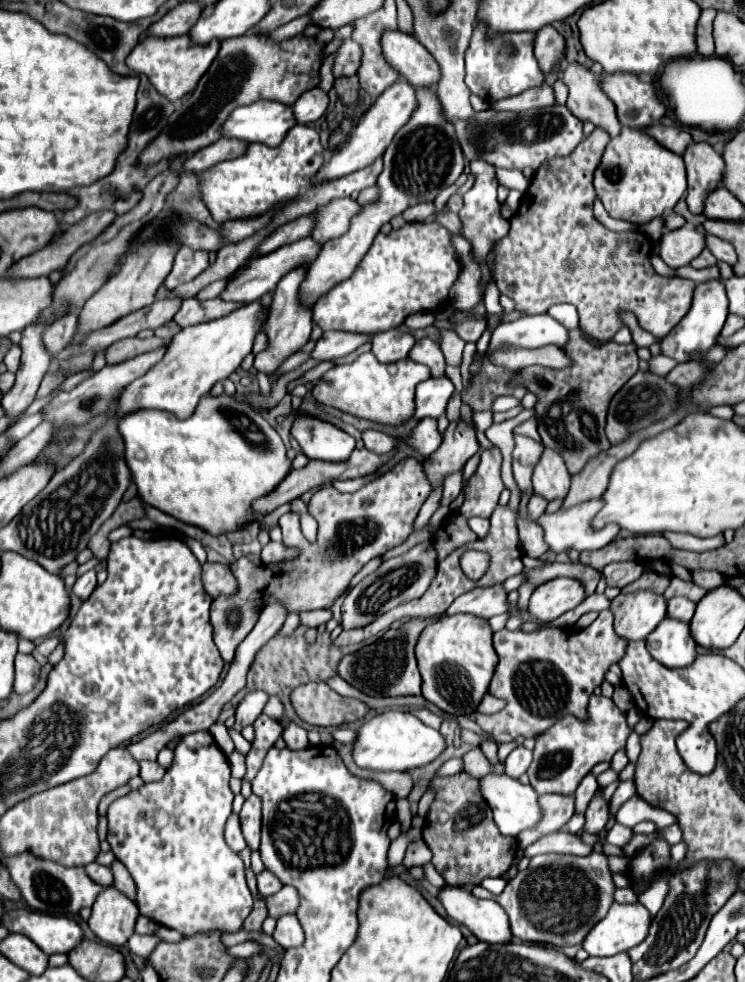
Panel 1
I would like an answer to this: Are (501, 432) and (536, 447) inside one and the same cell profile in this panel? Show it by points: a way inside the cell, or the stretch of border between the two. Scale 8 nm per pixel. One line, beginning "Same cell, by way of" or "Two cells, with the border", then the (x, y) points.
Two cells, with the border (514, 435), (516, 445), (514, 452), (512, 452), (512, 472), (514, 472), (514, 480), (516, 480), (516, 486), (518, 486), (521, 495)

